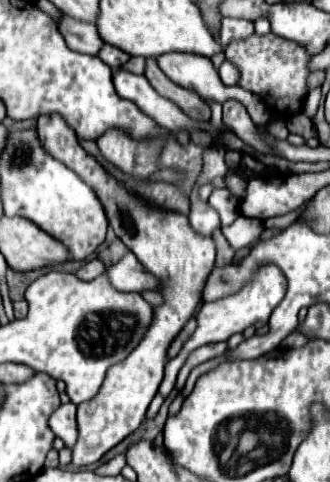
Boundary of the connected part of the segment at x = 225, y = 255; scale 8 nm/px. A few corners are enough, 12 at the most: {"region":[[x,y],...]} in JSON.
{"region":[[220,229],[212,233],[216,239],[216,265],[232,263],[234,251]]}

